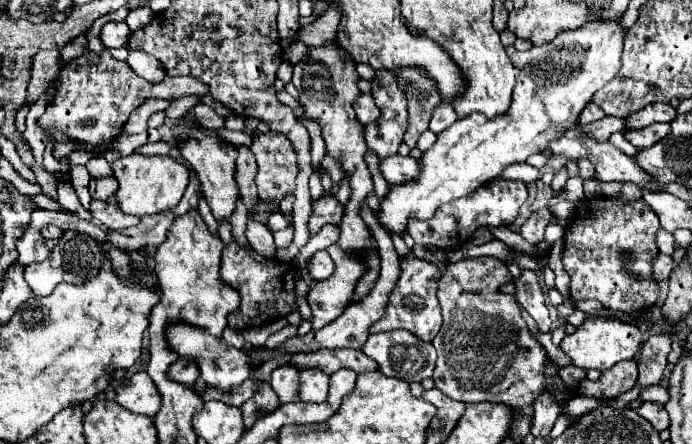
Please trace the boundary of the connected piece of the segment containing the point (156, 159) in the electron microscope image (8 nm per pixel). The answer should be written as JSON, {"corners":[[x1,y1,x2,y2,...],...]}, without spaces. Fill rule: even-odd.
{"corners":[[142,154,122,156,112,164,112,168,114,168,114,178,120,182,120,188,116,194,118,208,124,214,134,214,138,218,146,214,172,210,180,202,188,186,188,170,170,156,142,156]]}

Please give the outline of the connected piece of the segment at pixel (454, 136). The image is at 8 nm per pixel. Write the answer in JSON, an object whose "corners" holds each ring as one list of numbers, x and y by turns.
{"corners":[[622,18,590,20,576,30,562,32,544,46,516,52,512,64,520,72,508,112,492,120,472,112,442,130,434,146,418,160,422,168,420,176,404,184,390,184,386,198,380,202,380,226,390,236,402,236,410,218,428,220,442,204,468,196,484,182,500,176,506,166,524,162,528,156,546,150,548,142,554,140,562,128,576,124,578,114,590,102,592,94,618,74,624,36]]}

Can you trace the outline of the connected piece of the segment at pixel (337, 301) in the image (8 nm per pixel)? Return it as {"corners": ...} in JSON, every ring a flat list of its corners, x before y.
{"corners":[[338,244,329,246,326,251,332,256,334,264,336,264,336,270,330,278,326,280,320,280,320,282,314,282,308,290,308,304,312,308,312,330,320,330,324,328,326,324,330,324,332,320,336,320,344,310,346,306,352,302,352,296,354,296,354,288,358,284,358,280,366,274,368,266,364,262,364,256,356,254,356,252,346,252,342,250]]}

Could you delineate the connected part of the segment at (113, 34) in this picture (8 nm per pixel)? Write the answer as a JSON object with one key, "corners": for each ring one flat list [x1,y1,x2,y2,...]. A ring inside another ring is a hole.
{"corners":[[108,22,100,32,100,38,106,48,124,46,128,42,128,36,130,36,130,28,126,22]]}

